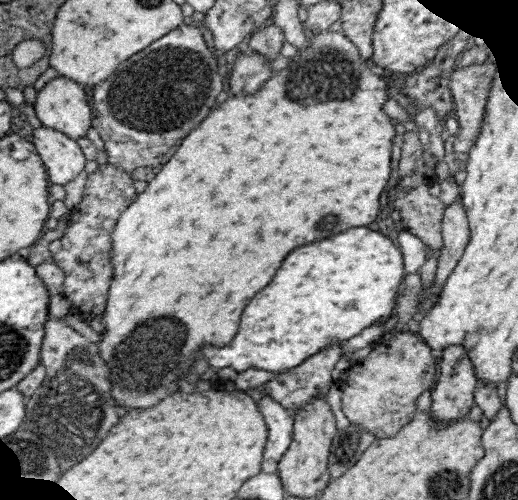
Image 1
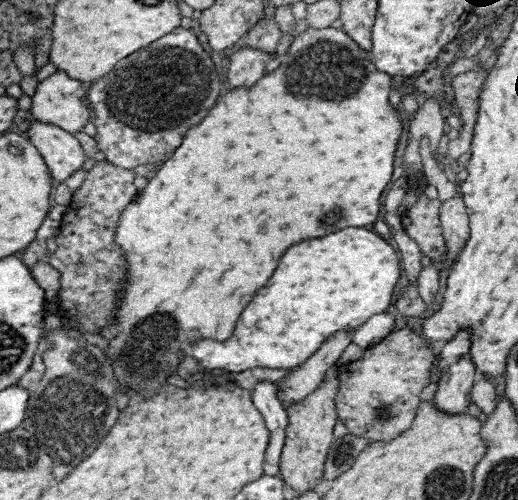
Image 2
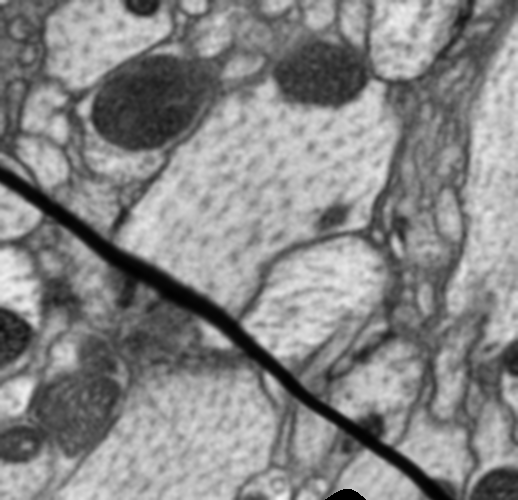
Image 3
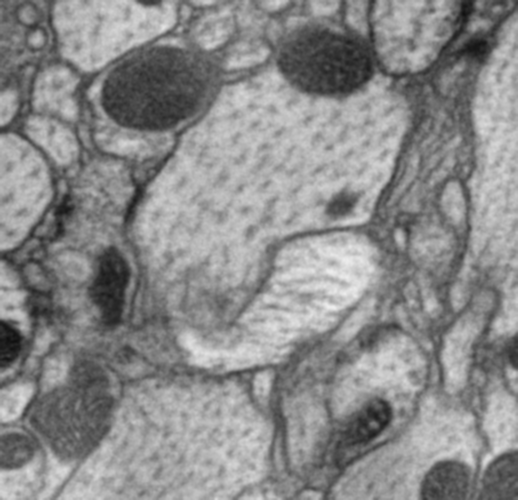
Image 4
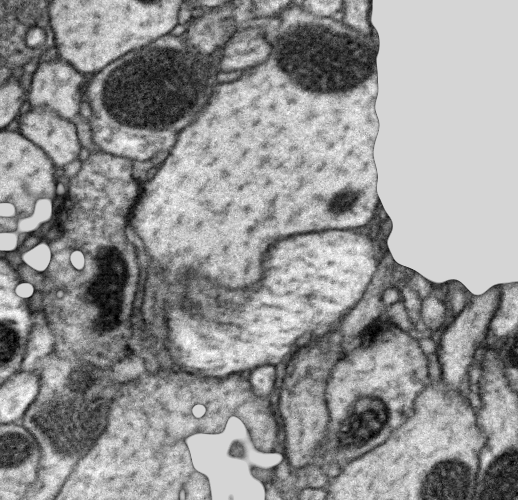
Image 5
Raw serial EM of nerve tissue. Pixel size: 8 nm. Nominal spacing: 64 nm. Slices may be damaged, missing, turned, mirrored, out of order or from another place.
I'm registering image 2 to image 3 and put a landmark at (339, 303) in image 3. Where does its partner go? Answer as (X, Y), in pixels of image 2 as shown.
(345, 294)

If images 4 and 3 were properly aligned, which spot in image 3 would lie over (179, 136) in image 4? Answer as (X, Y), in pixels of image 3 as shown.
(167, 154)

